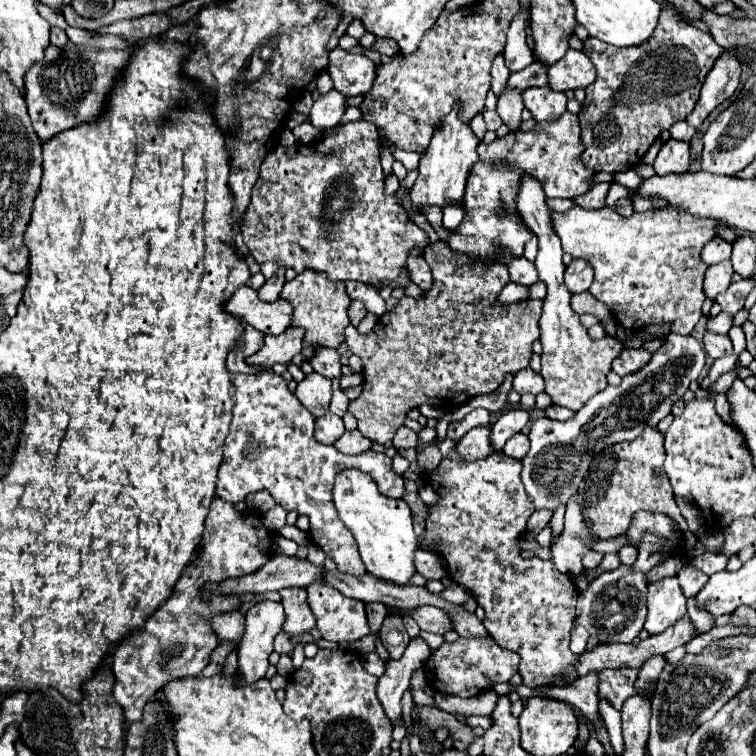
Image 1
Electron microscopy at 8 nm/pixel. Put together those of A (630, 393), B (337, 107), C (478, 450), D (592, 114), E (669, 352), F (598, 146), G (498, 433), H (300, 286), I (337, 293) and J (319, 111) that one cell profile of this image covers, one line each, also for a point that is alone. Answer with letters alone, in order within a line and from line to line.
A E
B J
C
D F
G
H I

